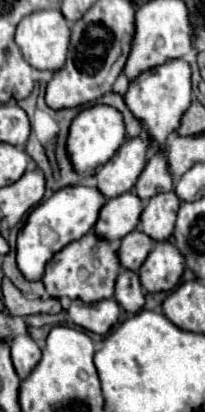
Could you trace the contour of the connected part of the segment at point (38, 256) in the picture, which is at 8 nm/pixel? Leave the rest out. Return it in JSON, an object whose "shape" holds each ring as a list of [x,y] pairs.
{"shape":[[[87,185],[59,189],[53,197],[41,201],[29,213],[25,227],[17,237],[17,265],[19,265],[21,273],[29,281],[41,279],[47,261],[57,251],[61,251],[61,247],[71,243],[73,239],[79,239],[81,235],[93,231],[103,205],[105,205],[105,195],[101,195],[101,191],[97,191],[97,187],[87,187]]]}

